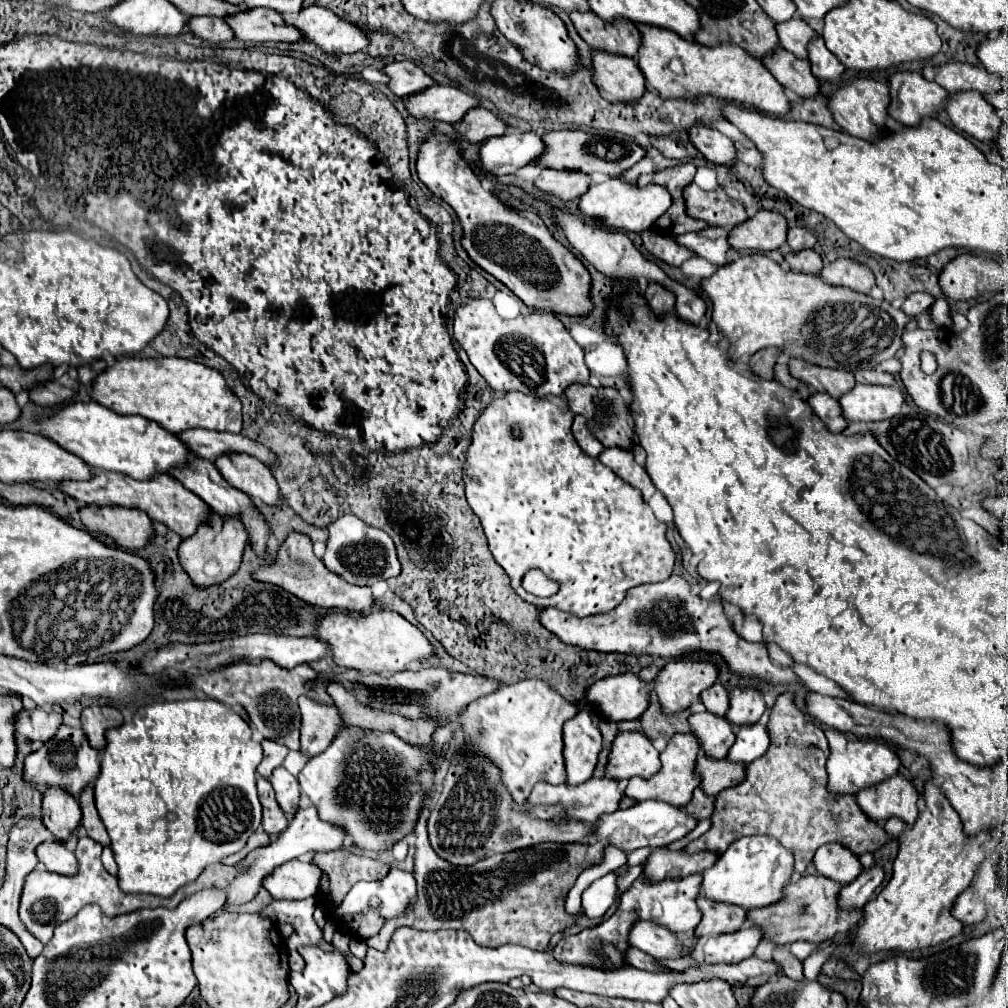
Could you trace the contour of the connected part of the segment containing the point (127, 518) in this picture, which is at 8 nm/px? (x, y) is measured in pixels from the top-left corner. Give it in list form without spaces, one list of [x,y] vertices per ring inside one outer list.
[[[86,504],[80,508],[80,520],[90,532],[102,532],[124,550],[140,550],[152,534],[152,520],[142,510],[120,506]]]

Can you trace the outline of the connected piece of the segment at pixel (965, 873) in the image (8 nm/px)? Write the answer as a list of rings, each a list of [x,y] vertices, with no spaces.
[[[926,782],[924,802],[924,810],[920,810],[916,824],[910,826],[904,824],[904,820],[892,818],[884,826],[888,834],[898,838],[900,852],[894,860],[892,880],[876,900],[864,906],[862,924],[852,938],[864,952],[922,950],[962,932],[962,922],[954,920],[952,906],[956,896],[970,886],[976,868],[990,854],[984,844],[994,840],[994,832],[972,838],[964,836],[958,812],[934,782]]]

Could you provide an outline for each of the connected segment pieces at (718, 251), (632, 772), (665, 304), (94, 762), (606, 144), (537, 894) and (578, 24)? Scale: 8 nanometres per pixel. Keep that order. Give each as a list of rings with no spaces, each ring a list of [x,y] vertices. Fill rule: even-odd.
[[[708,226],[700,232],[682,234],[676,238],[676,242],[690,248],[696,256],[710,260],[716,266],[728,264],[728,252],[732,250],[728,242],[728,230],[720,226]]]
[[[620,732],[612,744],[606,776],[614,780],[630,780],[632,776],[650,778],[660,770],[658,756],[660,752],[644,732]]]
[[[652,282],[648,284],[648,288],[644,290],[644,296],[650,304],[650,308],[654,312],[672,312],[674,310],[674,304],[676,304],[676,296],[672,290],[660,286],[660,282]]]
[[[60,726],[58,734],[44,742],[44,746],[30,756],[26,756],[24,762],[24,780],[30,784],[40,784],[40,786],[64,786],[68,792],[78,796],[86,784],[94,782],[100,772],[100,752],[94,750],[88,744],[88,738],[84,736],[82,728],[70,728],[70,726]]]
[[[560,130],[560,132],[548,132],[542,136],[546,140],[548,150],[540,156],[536,162],[542,168],[554,168],[554,170],[580,170],[586,174],[602,172],[612,178],[618,178],[622,172],[632,168],[636,162],[640,162],[646,154],[644,148],[640,148],[634,140],[616,140],[606,136],[596,136],[582,130]]]
[[[420,806],[418,822],[414,828],[414,878],[418,882],[418,896],[416,896],[416,908],[412,912],[404,912],[404,916],[396,916],[396,920],[386,920],[382,930],[368,938],[366,944],[376,950],[386,950],[388,940],[396,928],[408,926],[416,930],[444,930],[444,928],[458,928],[470,932],[470,936],[476,940],[480,946],[504,946],[504,944],[518,944],[526,946],[530,950],[540,950],[544,952],[548,948],[550,938],[560,932],[566,926],[572,926],[576,922],[574,916],[566,914],[564,910],[564,900],[562,894],[568,892],[574,886],[574,880],[582,870],[586,870],[590,864],[598,864],[604,858],[604,848],[600,842],[592,844],[538,844],[532,848],[524,850],[514,850],[508,854],[496,854],[490,856],[488,860],[480,860],[472,866],[452,866],[450,862],[442,860],[430,846],[428,842],[428,832],[426,832],[426,820],[428,820],[430,806]]]
[[[570,12],[568,14],[580,38],[598,50],[608,50],[612,54],[636,56],[640,46],[640,32],[628,20],[616,20],[616,24],[604,24],[594,12]]]

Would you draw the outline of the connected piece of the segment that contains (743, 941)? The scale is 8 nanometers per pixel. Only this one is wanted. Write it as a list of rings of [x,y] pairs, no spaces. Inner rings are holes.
[[[748,926],[732,934],[720,934],[712,936],[704,944],[704,956],[708,964],[734,964],[742,962],[744,958],[750,958],[764,938],[764,932],[758,926]]]

